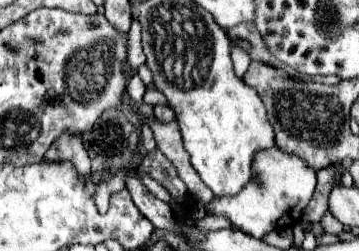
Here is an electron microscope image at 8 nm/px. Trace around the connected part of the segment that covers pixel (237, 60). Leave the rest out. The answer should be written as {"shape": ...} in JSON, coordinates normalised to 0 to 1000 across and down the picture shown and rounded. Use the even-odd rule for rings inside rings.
{"shape":[[[646,183],[643,235],[657,303],[674,311],[702,243],[694,211],[674,203],[674,195],[663,195],[663,187]]]}

